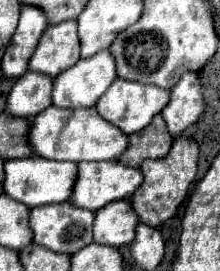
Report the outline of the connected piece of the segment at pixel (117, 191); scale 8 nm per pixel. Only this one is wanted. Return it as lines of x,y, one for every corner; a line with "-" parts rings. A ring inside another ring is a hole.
120,161
80,163
72,201
76,207
98,211
104,205
128,199
142,185
142,171
126,167

